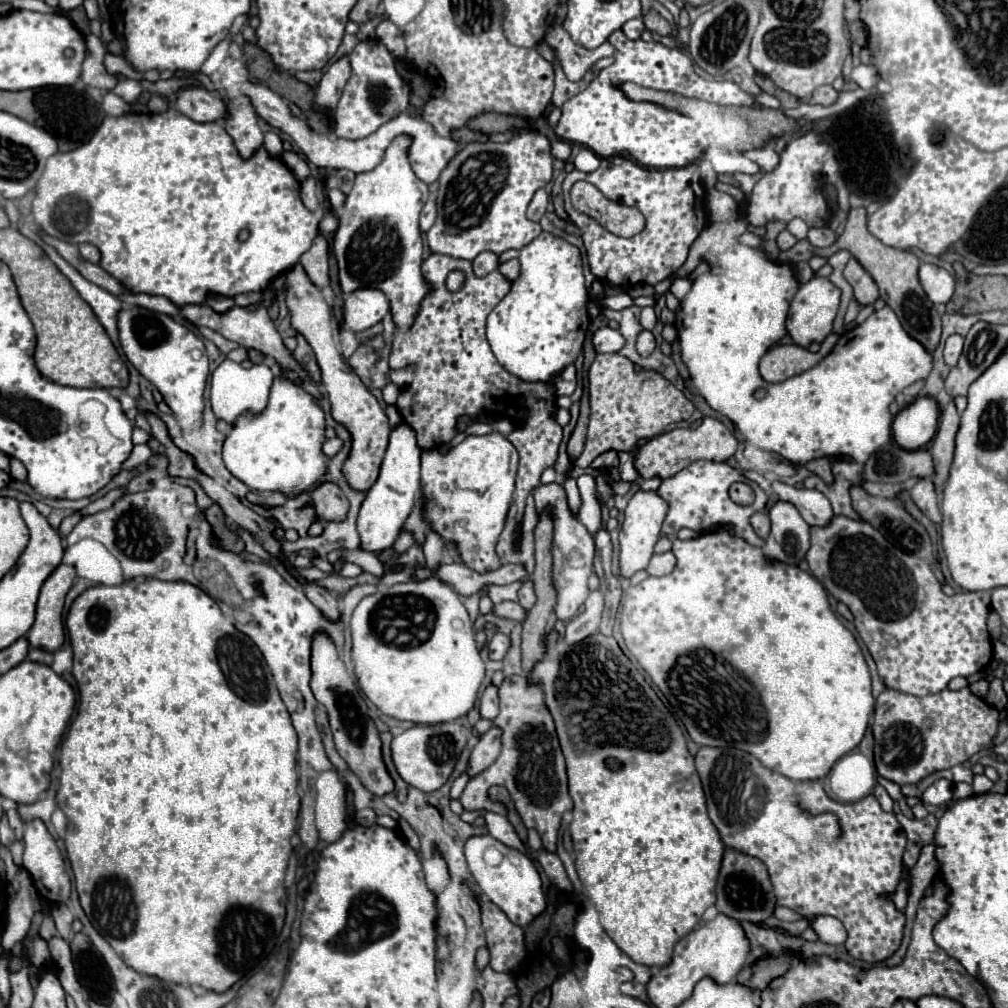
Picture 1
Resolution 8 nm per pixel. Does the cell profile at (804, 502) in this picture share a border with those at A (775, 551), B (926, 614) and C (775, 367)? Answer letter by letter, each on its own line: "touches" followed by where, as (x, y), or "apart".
A: touches (795, 509)
B: touches (823, 525)
C: apart

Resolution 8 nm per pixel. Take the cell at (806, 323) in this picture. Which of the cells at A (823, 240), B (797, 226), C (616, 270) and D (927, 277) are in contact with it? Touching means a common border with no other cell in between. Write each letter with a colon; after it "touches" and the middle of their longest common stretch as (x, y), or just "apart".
A: apart
B: apart
C: apart
D: apart

